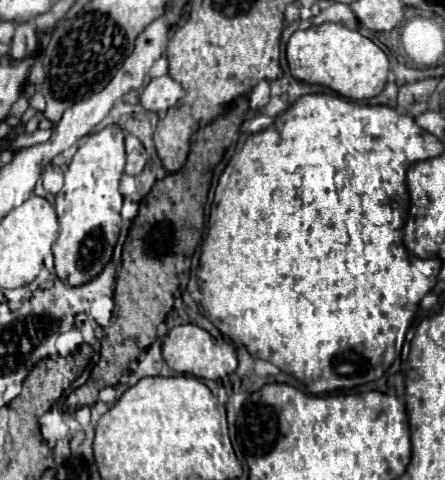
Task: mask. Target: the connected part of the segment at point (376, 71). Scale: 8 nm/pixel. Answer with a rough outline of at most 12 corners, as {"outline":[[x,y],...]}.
{"outline":[[335,22],[287,42],[291,76],[351,100],[381,94],[385,52]]}

